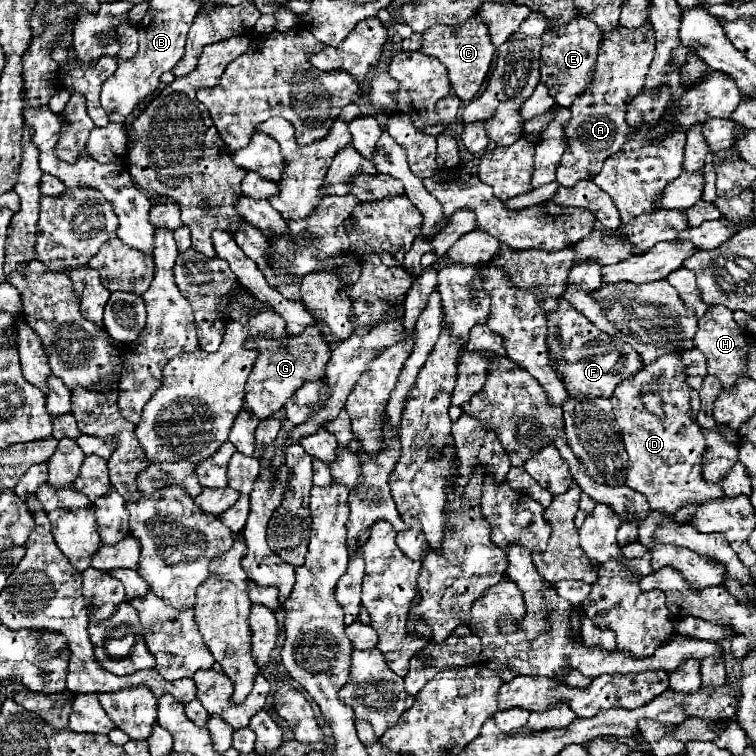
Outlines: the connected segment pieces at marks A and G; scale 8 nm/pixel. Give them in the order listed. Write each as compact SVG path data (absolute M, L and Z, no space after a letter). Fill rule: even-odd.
M650 21L638 29L618 27L610 33L610 39L602 39L592 85L584 91L584 95L574 99L570 107L572 119L564 125L566 153L562 155L562 161L556 169L556 181L560 185L574 187L582 179L594 179L604 161L614 155L628 139L632 139L632 129L624 121L626 99L642 91L654 49L656 37Z
M318 325L306 327L300 335L288 335L284 341L278 343L278 339L270 339L268 335L258 335L246 339L246 349L258 351L256 363L248 375L246 381L246 399L244 407L258 419L272 417L278 409L284 407L284 403L294 395L298 387L306 381L318 381L324 377L324 367L332 355L330 341L324 337Z

